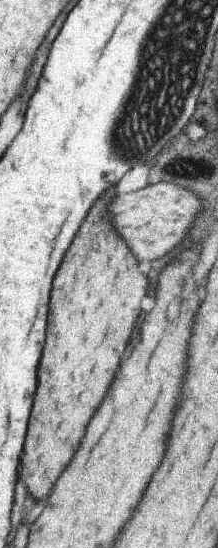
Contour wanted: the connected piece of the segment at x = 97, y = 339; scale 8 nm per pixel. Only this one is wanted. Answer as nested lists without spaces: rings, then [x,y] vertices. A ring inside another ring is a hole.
[[[110,193],[110,197],[104,197],[102,201],[98,201],[98,203],[94,203],[94,205],[90,207],[88,215],[84,217],[84,221],[82,221],[78,233],[76,233],[76,237],[72,239],[68,251],[64,253],[64,259],[62,259],[58,271],[56,271],[54,277],[52,277],[52,287],[50,287],[50,297],[48,297],[46,339],[44,339],[42,355],[40,355],[40,363],[38,363],[38,385],[36,385],[36,391],[34,391],[34,401],[32,401],[32,409],[30,409],[30,417],[28,417],[26,441],[24,441],[24,449],[22,449],[22,455],[20,455],[20,467],[22,467],[22,471],[20,471],[20,475],[18,475],[18,477],[24,481],[24,489],[28,491],[28,495],[30,495],[32,499],[36,499],[36,501],[44,501],[44,499],[46,499],[50,487],[54,485],[54,481],[60,477],[62,469],[64,469],[64,467],[68,465],[68,461],[72,459],[72,455],[74,455],[74,451],[76,451],[76,447],[78,447],[82,435],[84,435],[84,427],[86,427],[90,415],[96,411],[100,399],[104,397],[104,393],[106,393],[106,389],[108,389],[108,385],[110,385],[110,381],[112,381],[112,377],[114,377],[114,371],[116,371],[116,367],[118,367],[118,363],[120,363],[120,357],[122,357],[122,351],[124,351],[124,341],[126,341],[126,337],[130,335],[130,331],[134,329],[134,323],[136,323],[136,319],[138,319],[138,313],[140,313],[140,299],[142,299],[144,293],[146,293],[146,277],[138,271],[136,259],[130,255],[130,251],[126,251],[126,245],[122,243],[120,237],[116,237],[115,231],[111,229],[109,222],[105,219],[106,203],[108,203],[108,199],[111,200],[113,198],[113,195],[114,194]]]

